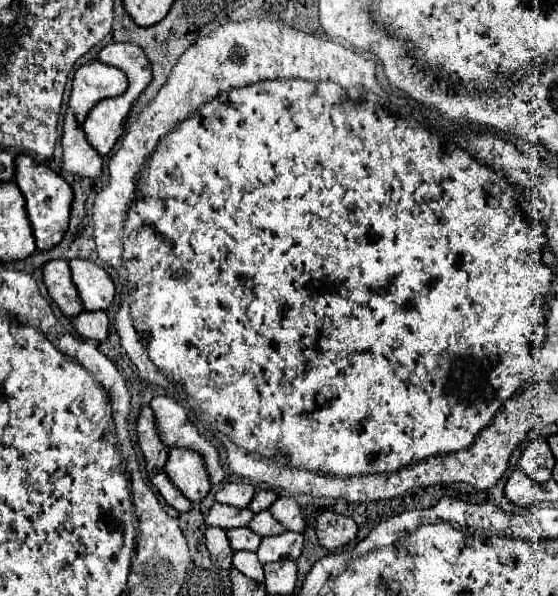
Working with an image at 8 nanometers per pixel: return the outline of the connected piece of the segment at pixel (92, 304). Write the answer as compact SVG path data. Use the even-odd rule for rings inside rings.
M72 259L70 269L86 311L106 311L114 303L116 285L106 269L86 259Z

